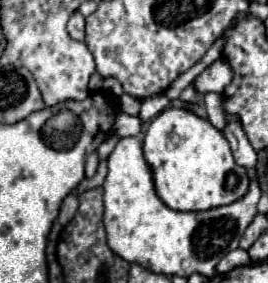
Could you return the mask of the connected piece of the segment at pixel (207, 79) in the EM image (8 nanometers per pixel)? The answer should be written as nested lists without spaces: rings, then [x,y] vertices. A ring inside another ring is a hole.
[[[217,59],[211,67],[207,67],[195,81],[193,87],[205,95],[205,93],[223,93],[225,85],[231,81],[233,71],[225,59]]]

